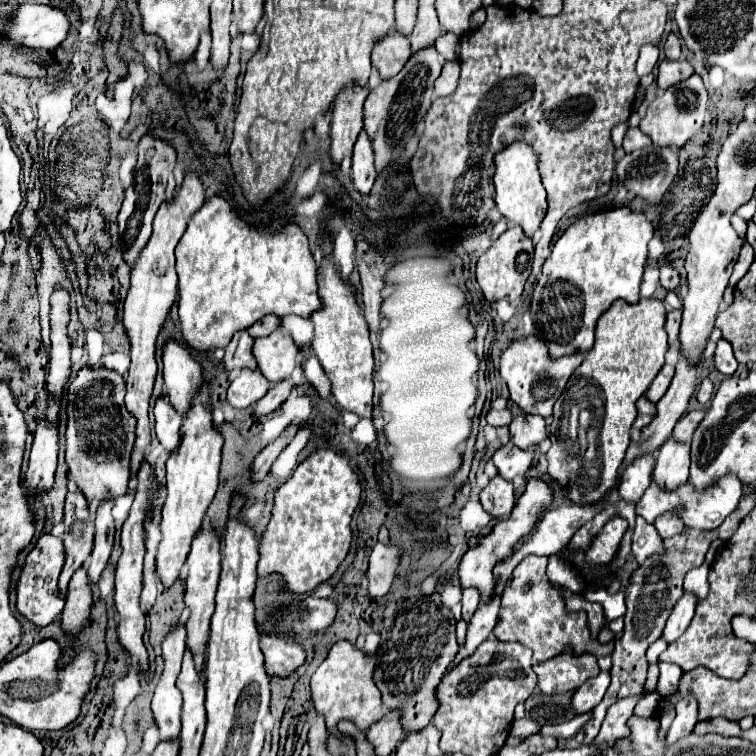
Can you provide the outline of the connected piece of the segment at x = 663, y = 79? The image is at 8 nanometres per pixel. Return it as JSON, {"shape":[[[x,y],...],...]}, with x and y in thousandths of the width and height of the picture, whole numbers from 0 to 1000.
{"shape":[[[877,79],[869,93],[872,93],[869,95],[869,114],[874,119],[882,119],[885,114],[909,106],[917,98],[917,90],[909,79],[893,79],[893,82]]]}

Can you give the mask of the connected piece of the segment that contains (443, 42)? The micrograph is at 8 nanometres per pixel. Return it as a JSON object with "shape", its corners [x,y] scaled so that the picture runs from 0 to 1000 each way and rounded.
{"shape":[[[586,45],[575,56],[575,66],[589,77],[589,79],[604,79],[607,74],[607,48],[602,45]]]}

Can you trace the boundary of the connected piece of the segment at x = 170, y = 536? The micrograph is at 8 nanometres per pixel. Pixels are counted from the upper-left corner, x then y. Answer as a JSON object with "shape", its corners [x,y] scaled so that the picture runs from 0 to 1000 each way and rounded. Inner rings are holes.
{"shape":[[[263,524],[255,529],[239,561],[239,585],[221,608],[221,661],[216,667],[213,688],[213,717],[208,722],[208,759],[218,778],[226,778],[237,765],[237,757],[253,728],[253,717],[266,701],[269,683],[284,656],[290,640],[290,611],[292,611],[295,579],[282,566],[279,548],[269,540]]]}

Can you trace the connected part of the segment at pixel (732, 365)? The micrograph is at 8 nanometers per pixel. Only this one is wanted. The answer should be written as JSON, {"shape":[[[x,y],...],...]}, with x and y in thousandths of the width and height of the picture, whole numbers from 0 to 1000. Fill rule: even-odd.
{"shape":[[[956,447],[948,452],[948,460],[946,460],[946,487],[959,497],[967,497],[975,489],[975,476],[970,471],[970,460]]]}

